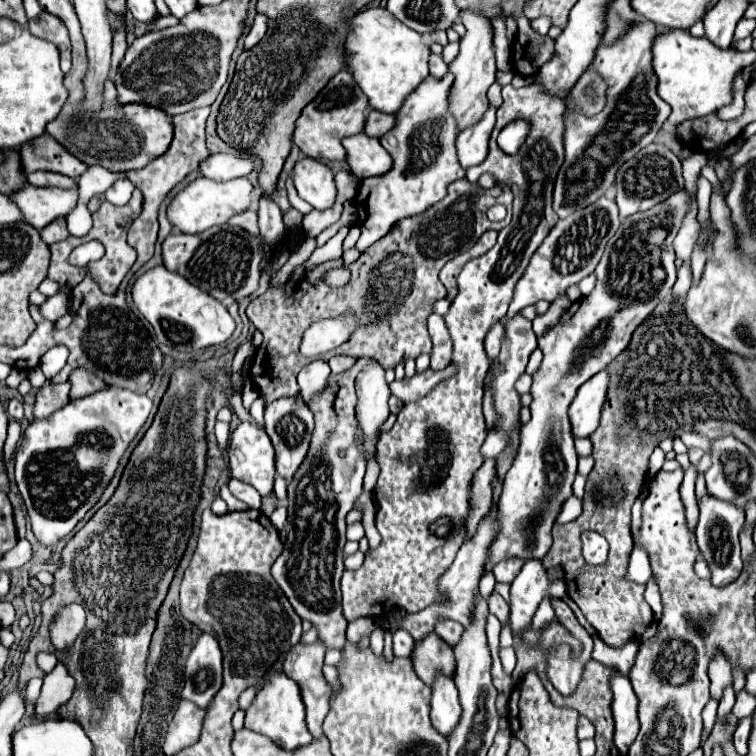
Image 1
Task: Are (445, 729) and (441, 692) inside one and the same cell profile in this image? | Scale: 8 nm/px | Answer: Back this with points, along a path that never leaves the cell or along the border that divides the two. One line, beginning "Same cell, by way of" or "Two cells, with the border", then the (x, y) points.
Same cell, by way of (444, 710)

